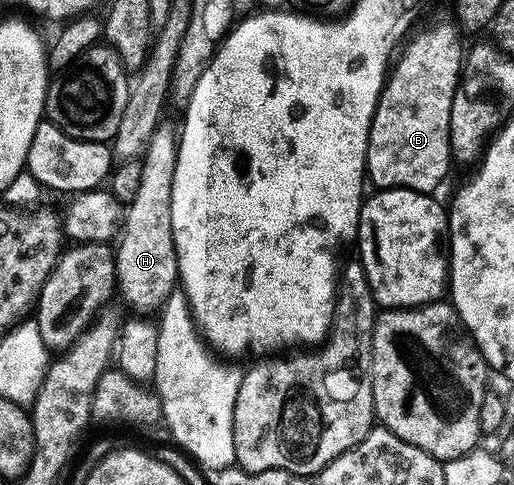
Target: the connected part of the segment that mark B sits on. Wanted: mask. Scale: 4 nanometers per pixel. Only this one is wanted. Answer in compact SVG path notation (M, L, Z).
M437 24L434 28L419 33L413 41L410 39L404 45L405 53L396 57L388 73L381 96L377 100L367 142L365 171L368 183L374 189L410 188L416 192L433 194L438 191L436 188L444 182L445 175L449 172L449 164L453 160L453 151L449 149L451 98L455 98L457 83L461 81L463 71L463 48L461 52L458 29L454 28L449 24Z

